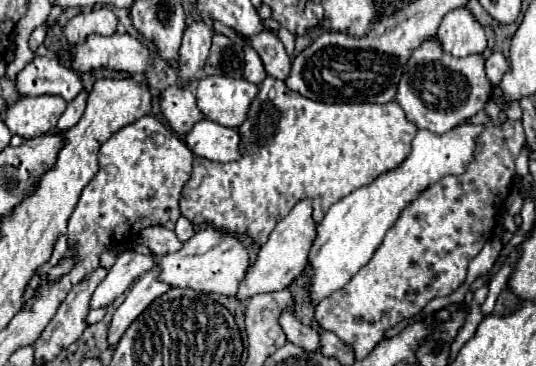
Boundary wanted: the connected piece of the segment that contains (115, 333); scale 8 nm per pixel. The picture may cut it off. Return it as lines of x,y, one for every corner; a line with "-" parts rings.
154,265
150,271
146,271
144,275
138,277
138,281
132,285
126,301
116,309
112,325
110,325
110,333
108,333
108,341
110,347
118,343
118,339
122,337
122,333
128,329
128,325
162,293
170,291
172,287
162,283
158,279
160,275
160,265

